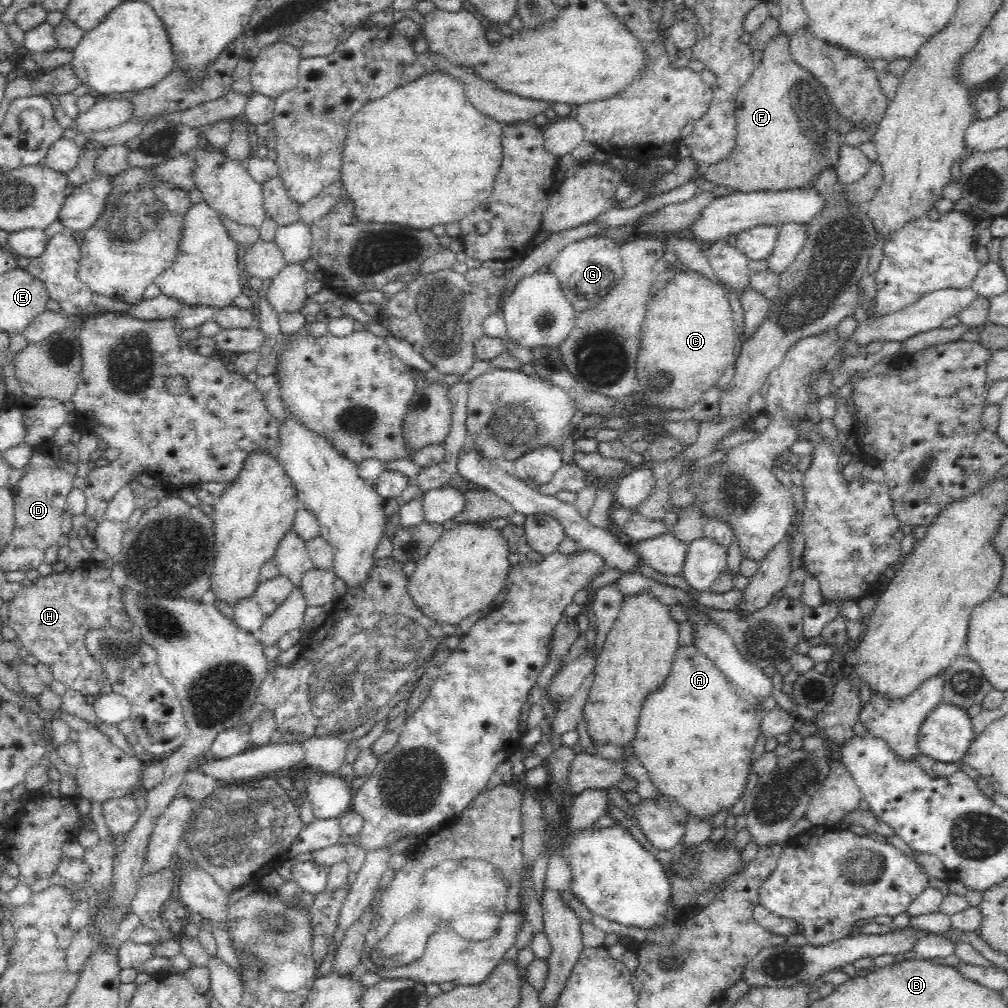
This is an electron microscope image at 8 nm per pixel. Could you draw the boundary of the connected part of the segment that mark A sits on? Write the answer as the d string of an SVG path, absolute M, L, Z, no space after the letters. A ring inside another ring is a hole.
M679 646L671 671L662 686L650 693L639 710L636 732L631 746L636 759L646 768L659 793L674 799L691 817L714 817L721 810L730 810L744 794L752 749L758 735L760 714L753 701L734 691L725 674L701 654L696 646Z

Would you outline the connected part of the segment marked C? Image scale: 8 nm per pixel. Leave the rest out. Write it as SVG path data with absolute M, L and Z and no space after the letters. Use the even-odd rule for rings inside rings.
M676 268L674 277L663 288L655 291L653 298L647 302L642 322L642 346L640 346L640 356L637 358L638 397L646 404L659 406L664 411L687 410L717 384L728 365L735 363L735 344L733 314L724 287L712 282L703 273Z

